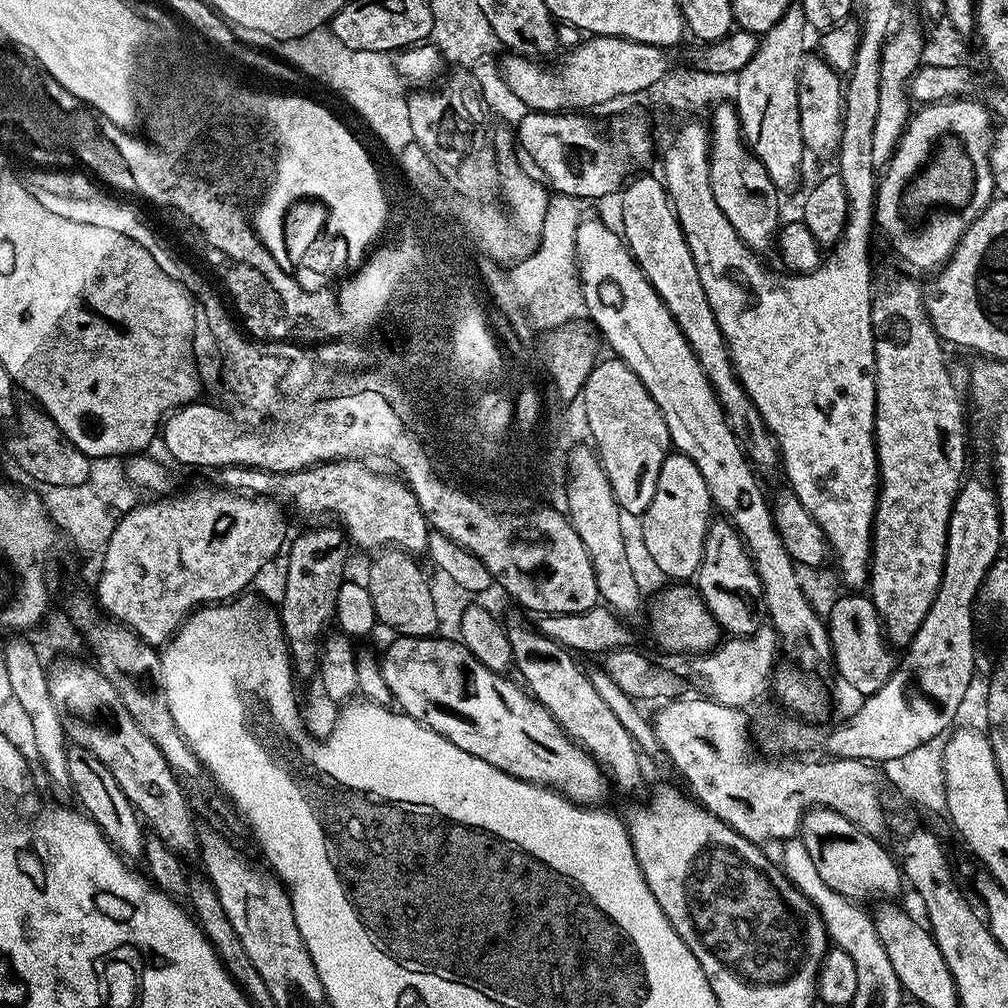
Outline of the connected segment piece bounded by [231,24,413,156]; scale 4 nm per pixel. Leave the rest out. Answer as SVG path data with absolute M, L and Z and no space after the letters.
M234 24L231 25L231 32L241 46L267 52L274 52L274 49L278 48L277 55L286 64L342 96L343 100L360 114L388 151L399 156L406 146L413 143L408 99L405 93L402 94L402 81L396 72L395 61L389 53L350 50L326 28L316 28L296 39L281 42L262 30L251 29L250 26Z

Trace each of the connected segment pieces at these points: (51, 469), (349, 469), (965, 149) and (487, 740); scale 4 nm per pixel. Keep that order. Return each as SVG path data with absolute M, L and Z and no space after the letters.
M31 406L15 417L16 433L8 440L8 452L12 460L32 480L49 484L52 488L71 490L82 486L90 478L92 460L74 442L67 440L58 426L39 407Z
M330 460L313 467L302 468L299 472L267 472L261 468L221 468L218 476L223 487L241 494L266 496L281 505L293 504L304 516L320 516L323 512L333 512L342 525L347 539L360 548L380 550L385 546L399 548L409 554L420 554L428 547L430 525L418 506L411 488L403 479L391 480L383 471L373 470L363 460Z
M976 98L941 100L916 111L876 185L874 224L913 273L935 273L948 263L968 227L994 199L994 120Z
M401 636L393 639L393 644L385 650L384 656L379 661L382 678L386 680L386 684L392 691L393 701L398 705L399 711L406 716L413 716L419 724L424 724L427 728L433 730L440 736L445 736L450 742L454 742L454 746L458 746L458 750L466 750L466 754L470 754L474 758L482 758L486 762L490 762L490 766L494 766L498 770L502 770L506 774L510 774L516 780L524 780L527 784L538 784L545 788L553 789L572 801L573 804L582 804L585 806L600 806L605 802L604 799L608 796L608 784L610 788L610 780L602 771L596 759L580 747L571 736L567 736L562 730L562 726L558 726L558 722L550 714L550 710L546 710L546 706L542 706L535 698L529 694L519 683L511 684L507 679L507 675L499 672L492 672L486 666L482 666L482 662L478 662L478 658L474 658L474 654L470 654L470 650L466 650L463 644L452 640L440 640L441 638L433 638L430 636Z

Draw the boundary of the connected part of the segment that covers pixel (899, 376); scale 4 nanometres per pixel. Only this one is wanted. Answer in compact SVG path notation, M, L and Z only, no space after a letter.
M877 271L874 276L874 287L872 289L872 333L874 334L874 354L876 355L876 461L880 463L880 486L876 498L876 518L872 521L872 555L870 557L870 588L872 584L872 592L870 591L870 599L874 607L880 615L880 622L884 626L884 635L889 645L906 646L913 638L918 630L918 626L922 626L922 618L926 618L926 610L930 610L930 606L934 602L934 598L938 594L938 586L940 579L944 573L944 555L946 554L946 538L948 537L948 527L950 526L950 514L952 507L956 501L956 495L960 492L960 486L965 479L966 471L964 472L964 400L966 404L966 396L960 393L960 388L956 385L956 380L952 377L952 368L948 365L948 356L944 353L946 349L945 341L941 340L938 333L934 330L932 320L928 316L928 305L926 303L925 293L920 293L920 284L915 275L902 272L880 272Z

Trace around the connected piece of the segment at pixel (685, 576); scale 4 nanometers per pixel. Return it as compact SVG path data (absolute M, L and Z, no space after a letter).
M673 451L666 462L662 462L654 498L640 521L642 538L665 578L672 582L688 582L700 571L708 525L713 519L714 505L706 478L702 478L698 466L694 466L690 458Z

